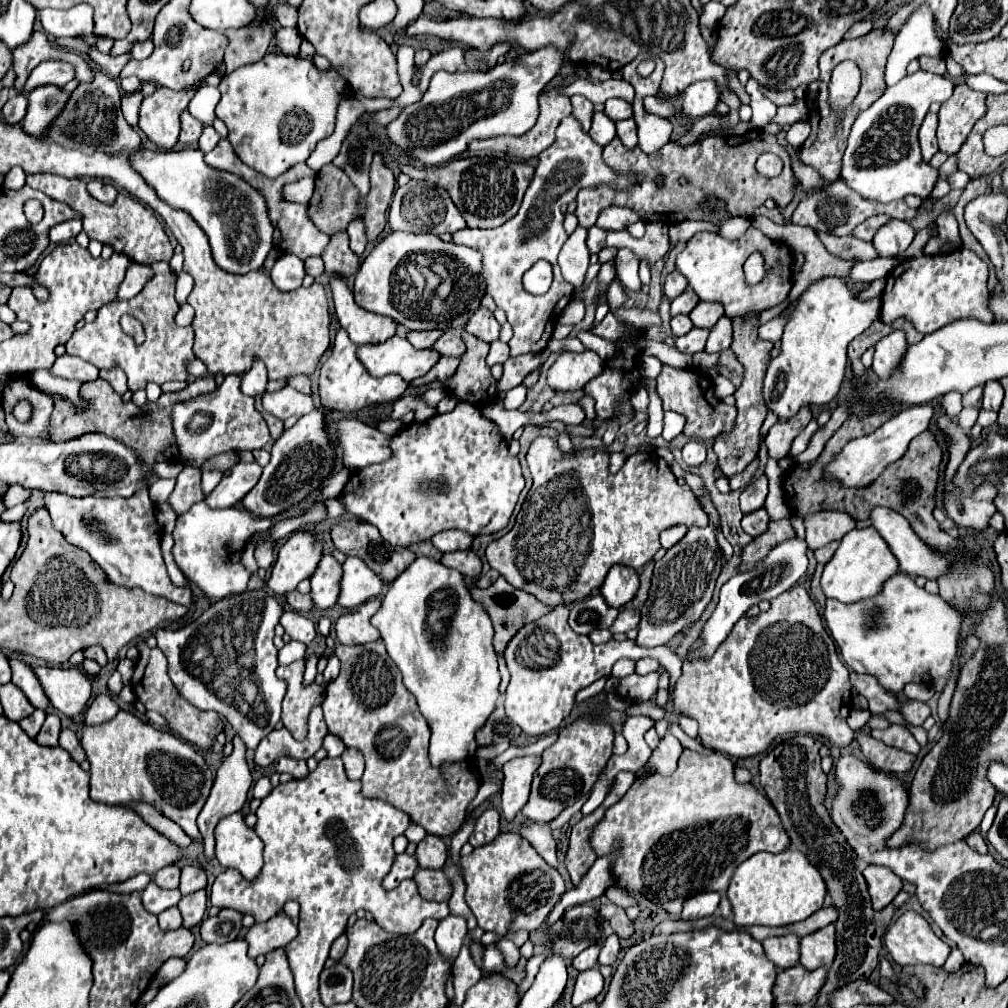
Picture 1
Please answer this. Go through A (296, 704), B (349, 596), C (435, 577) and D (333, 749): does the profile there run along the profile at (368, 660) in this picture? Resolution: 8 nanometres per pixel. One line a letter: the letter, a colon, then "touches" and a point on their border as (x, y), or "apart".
A: touches (324, 695)
B: apart
C: touches (419, 709)
D: touches (340, 738)

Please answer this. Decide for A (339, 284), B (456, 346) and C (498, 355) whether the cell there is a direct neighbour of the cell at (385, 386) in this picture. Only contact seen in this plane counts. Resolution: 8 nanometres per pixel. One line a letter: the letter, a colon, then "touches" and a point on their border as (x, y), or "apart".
A: touches (348, 336)
B: apart
C: apart

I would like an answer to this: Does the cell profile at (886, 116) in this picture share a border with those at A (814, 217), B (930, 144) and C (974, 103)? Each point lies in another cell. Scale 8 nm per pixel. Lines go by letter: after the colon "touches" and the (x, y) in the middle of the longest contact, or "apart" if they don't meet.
A: touches (864, 195)
B: touches (919, 140)
C: touches (950, 95)

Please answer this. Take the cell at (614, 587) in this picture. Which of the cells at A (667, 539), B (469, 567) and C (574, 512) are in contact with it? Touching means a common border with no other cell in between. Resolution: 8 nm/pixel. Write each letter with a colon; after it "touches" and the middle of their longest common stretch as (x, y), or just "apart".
A: apart
B: apart
C: touches (618, 564)

